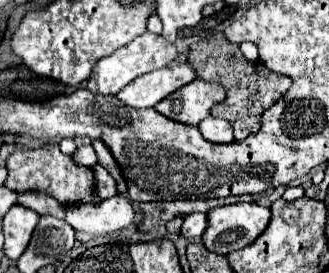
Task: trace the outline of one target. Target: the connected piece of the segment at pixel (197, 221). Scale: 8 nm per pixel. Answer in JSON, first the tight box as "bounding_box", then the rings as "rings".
{"bounding_box":[181,212,207,240],"rings":[[[193,212],[189,216],[185,216],[185,222],[181,226],[181,234],[189,240],[195,240],[195,238],[201,238],[203,232],[207,228],[207,214],[203,212]]]}

